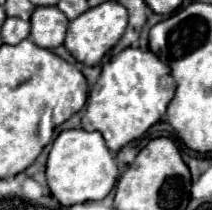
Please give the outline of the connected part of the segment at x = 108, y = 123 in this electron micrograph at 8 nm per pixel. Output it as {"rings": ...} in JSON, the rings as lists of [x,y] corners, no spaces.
{"rings":[[[128,47],[118,55],[112,55],[110,61],[102,65],[102,75],[90,91],[82,129],[100,131],[108,149],[114,153],[134,139],[140,139],[154,123],[160,121],[174,97],[174,87],[160,85],[160,79],[166,75],[170,75],[170,67],[166,67],[152,51]]]}

